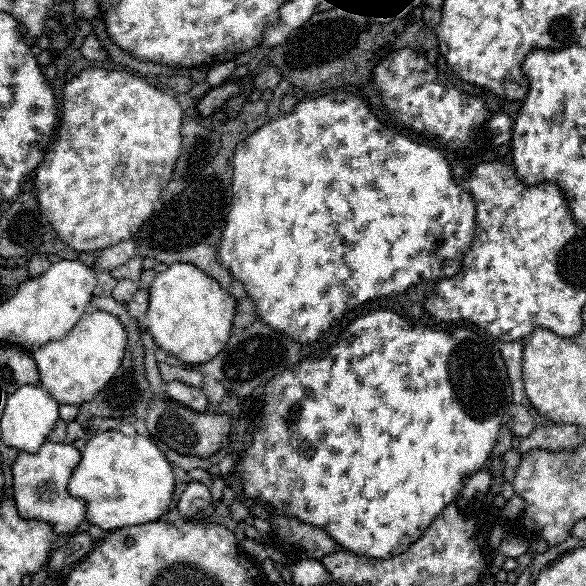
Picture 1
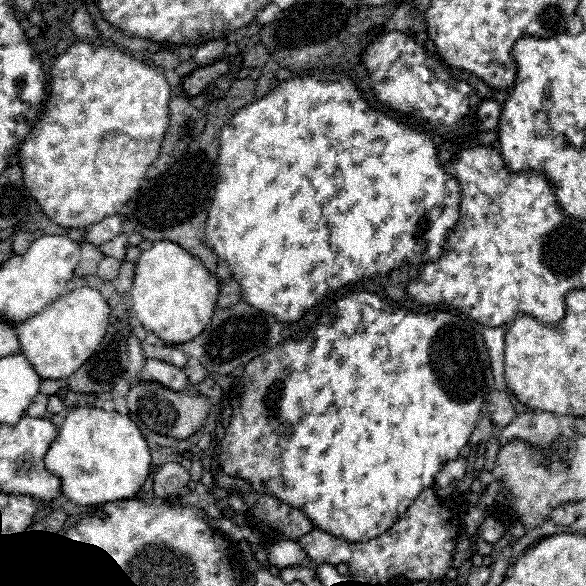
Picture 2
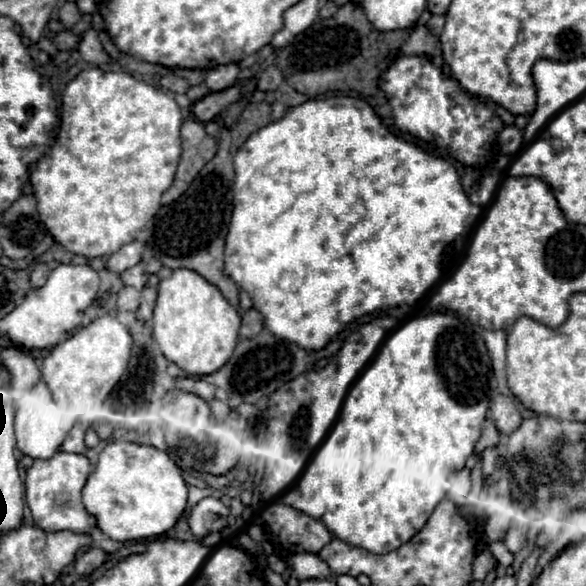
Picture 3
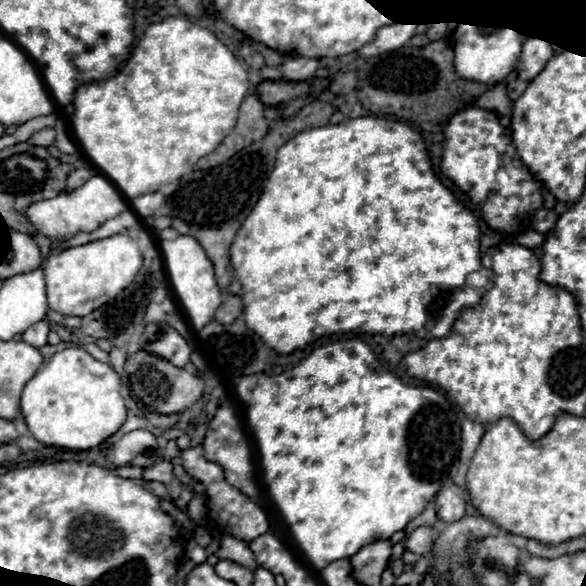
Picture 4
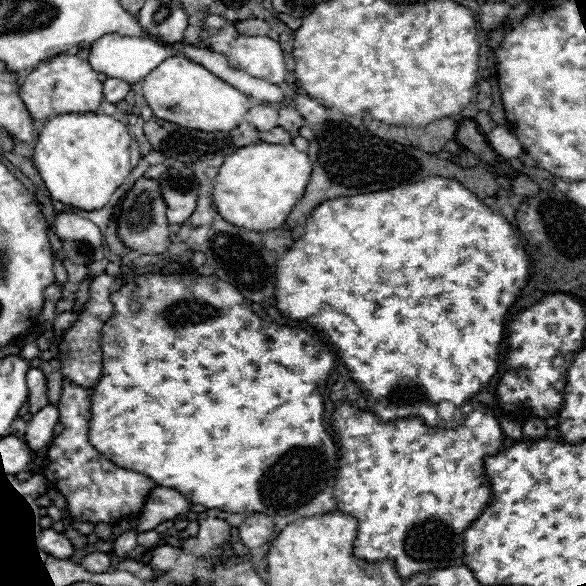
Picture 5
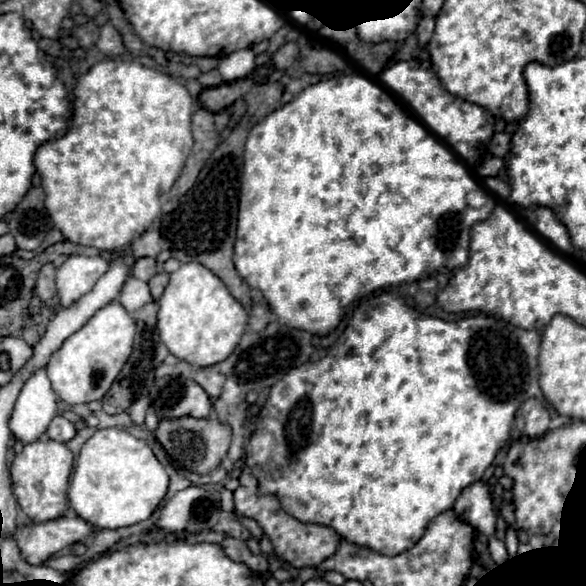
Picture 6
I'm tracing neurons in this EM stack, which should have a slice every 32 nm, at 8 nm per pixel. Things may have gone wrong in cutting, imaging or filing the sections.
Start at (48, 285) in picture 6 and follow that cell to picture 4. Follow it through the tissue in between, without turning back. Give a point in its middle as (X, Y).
(78, 177)

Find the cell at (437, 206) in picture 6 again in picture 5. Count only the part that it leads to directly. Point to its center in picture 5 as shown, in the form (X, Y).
(412, 285)

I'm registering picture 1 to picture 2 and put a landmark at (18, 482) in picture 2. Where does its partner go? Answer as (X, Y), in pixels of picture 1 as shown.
(41, 508)

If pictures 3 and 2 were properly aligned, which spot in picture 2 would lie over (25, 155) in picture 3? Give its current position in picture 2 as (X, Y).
(14, 127)

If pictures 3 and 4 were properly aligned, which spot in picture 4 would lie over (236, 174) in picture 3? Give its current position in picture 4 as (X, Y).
(276, 164)

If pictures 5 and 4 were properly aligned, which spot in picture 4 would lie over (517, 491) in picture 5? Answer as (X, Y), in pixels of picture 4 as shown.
(585, 273)

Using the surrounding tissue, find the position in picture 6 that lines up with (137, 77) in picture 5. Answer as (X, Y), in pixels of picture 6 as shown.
(56, 404)

